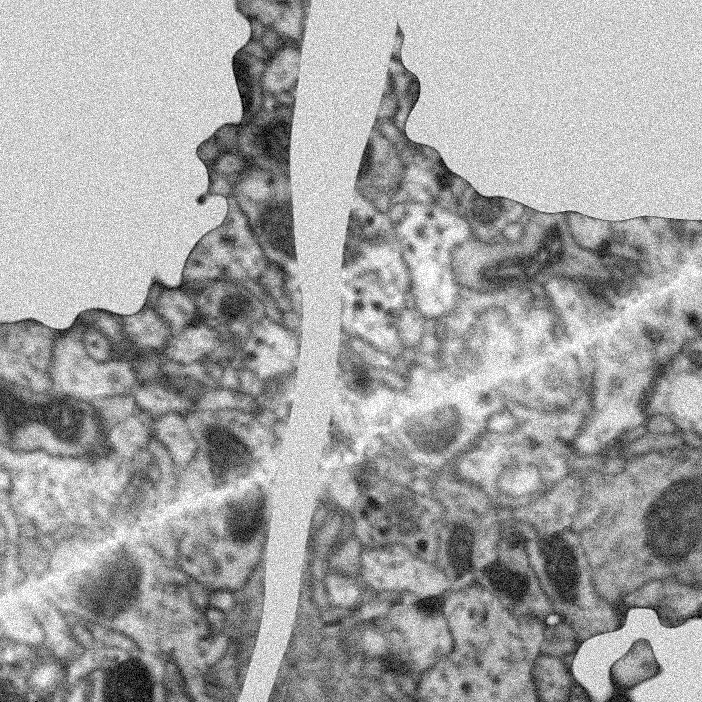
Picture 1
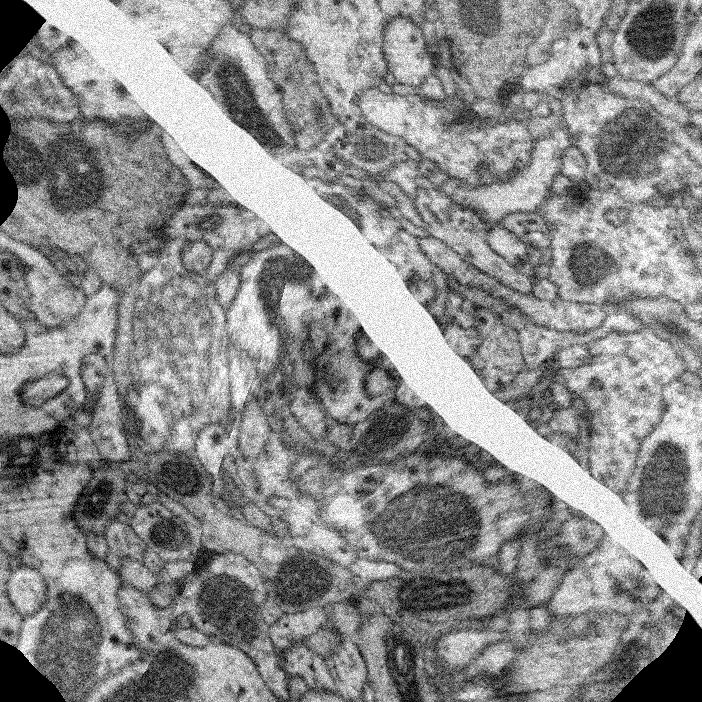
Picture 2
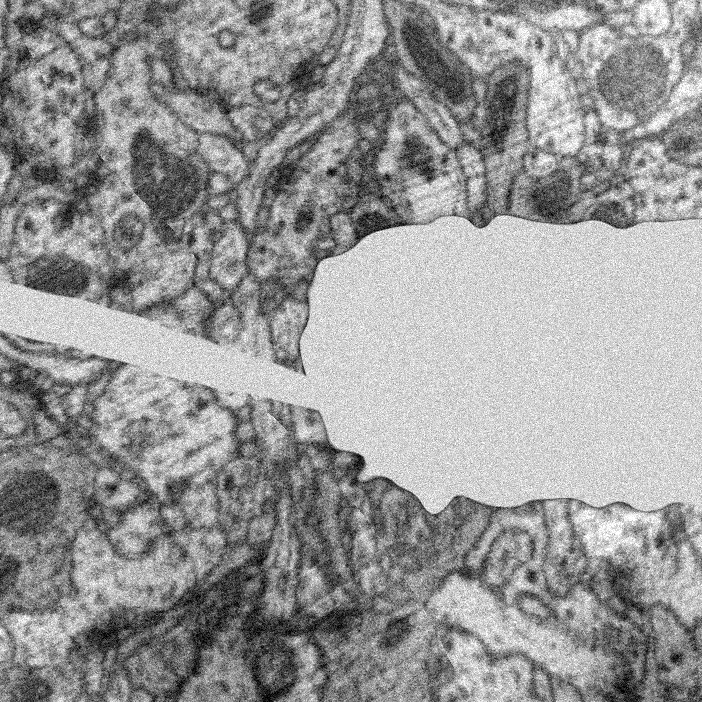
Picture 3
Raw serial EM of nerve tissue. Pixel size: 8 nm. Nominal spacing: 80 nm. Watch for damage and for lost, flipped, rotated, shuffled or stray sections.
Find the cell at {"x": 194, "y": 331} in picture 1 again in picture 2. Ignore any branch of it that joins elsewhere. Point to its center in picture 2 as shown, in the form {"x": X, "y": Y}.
{"x": 467, "y": 343}

